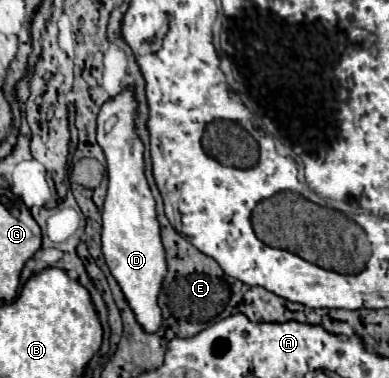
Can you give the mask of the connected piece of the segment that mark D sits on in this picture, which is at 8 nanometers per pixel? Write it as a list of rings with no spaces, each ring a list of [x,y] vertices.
[[[124,88],[118,96],[106,102],[98,114],[98,144],[108,162],[108,194],[102,206],[102,252],[142,328],[146,332],[156,332],[162,320],[156,296],[164,280],[166,256],[160,240],[154,198],[144,176],[144,144],[134,132],[134,118],[136,100],[132,88]]]

